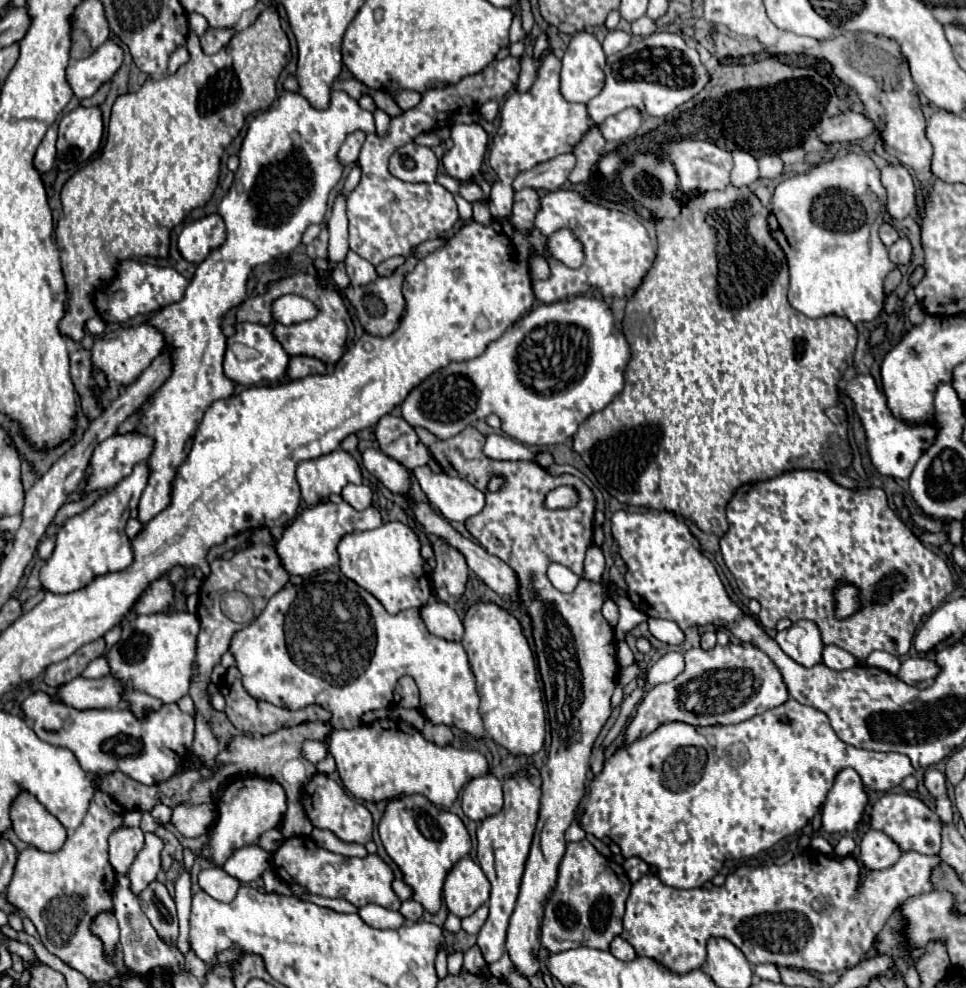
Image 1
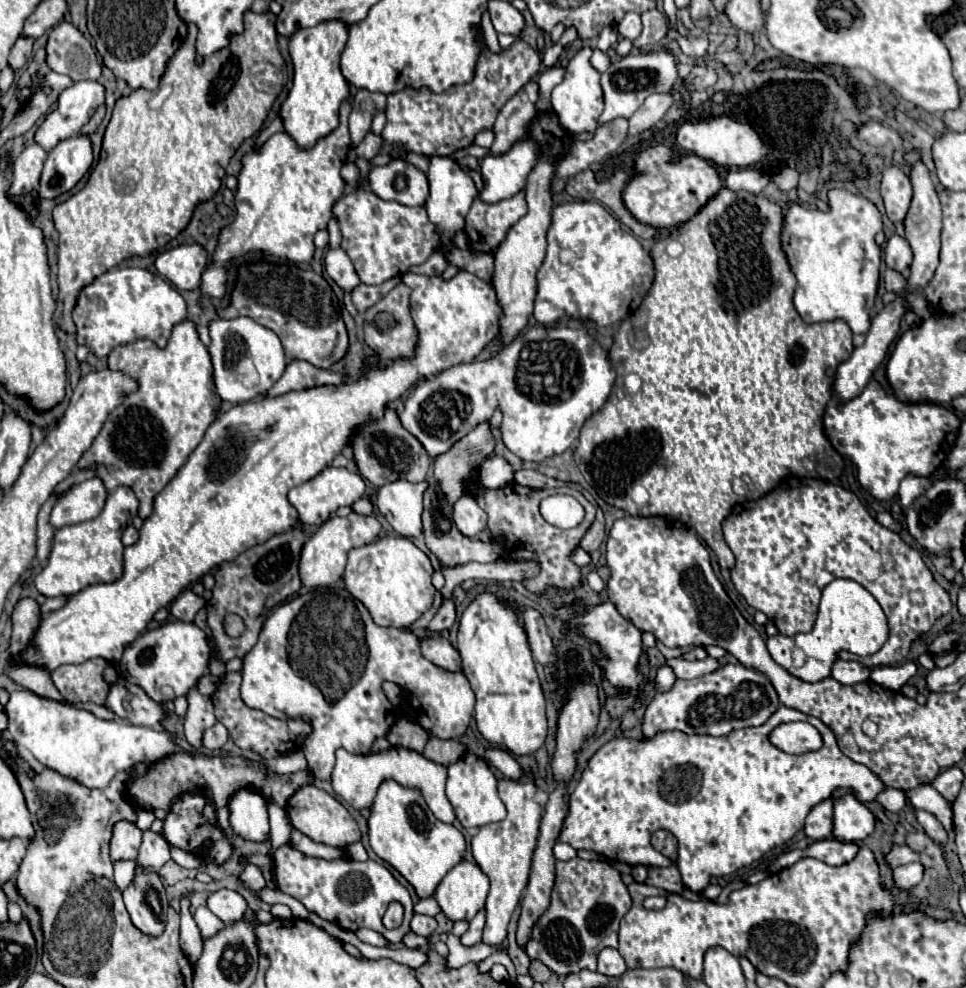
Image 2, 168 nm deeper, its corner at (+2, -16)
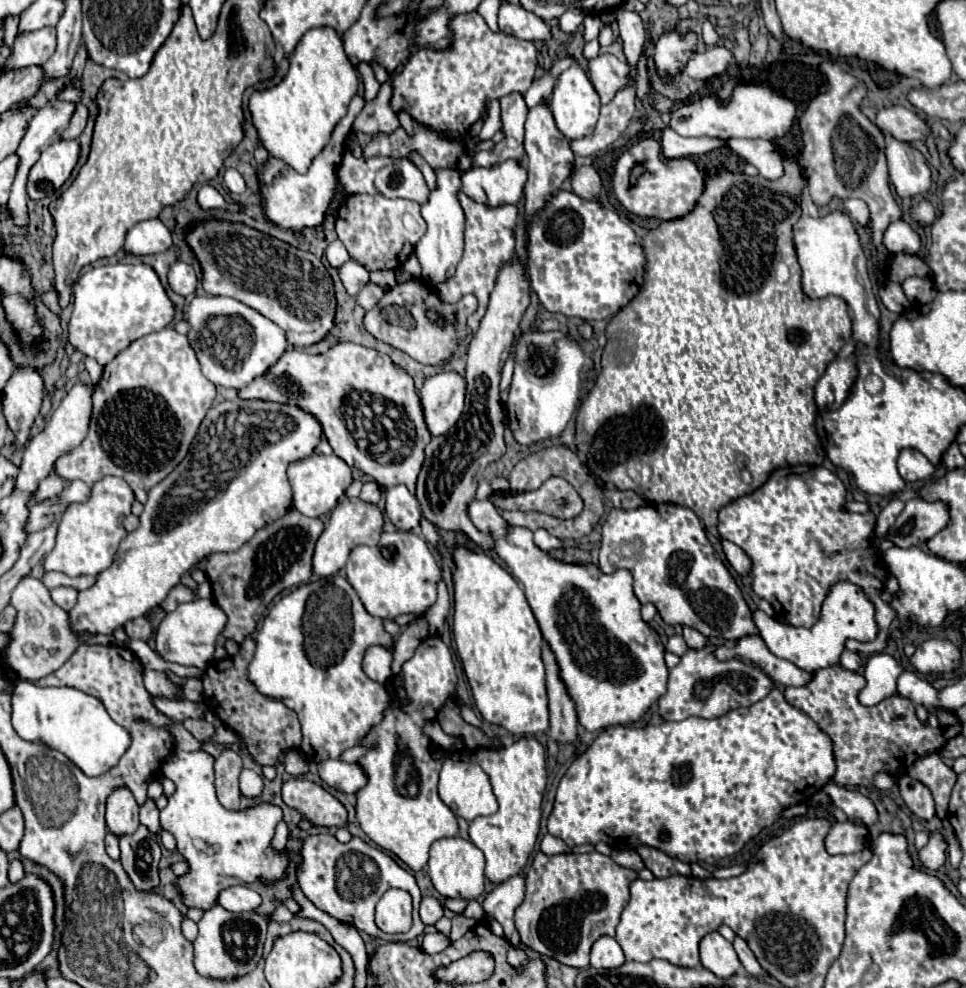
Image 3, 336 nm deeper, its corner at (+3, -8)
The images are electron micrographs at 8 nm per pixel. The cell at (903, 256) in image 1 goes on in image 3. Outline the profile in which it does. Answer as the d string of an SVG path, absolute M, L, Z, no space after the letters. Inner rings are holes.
M904 220L892 222L884 232L884 246L890 254L916 254L922 246L920 234Z

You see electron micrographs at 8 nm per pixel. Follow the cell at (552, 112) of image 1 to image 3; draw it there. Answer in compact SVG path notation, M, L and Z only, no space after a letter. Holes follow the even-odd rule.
M506 160L492 168L474 168L462 176L462 192L478 204L498 208L516 204L526 184L526 168L516 160Z

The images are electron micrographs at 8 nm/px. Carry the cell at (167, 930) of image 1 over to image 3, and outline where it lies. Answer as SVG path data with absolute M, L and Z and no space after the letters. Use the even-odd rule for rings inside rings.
M142 824L136 832L120 836L120 862L138 890L152 892L158 886L160 842Z

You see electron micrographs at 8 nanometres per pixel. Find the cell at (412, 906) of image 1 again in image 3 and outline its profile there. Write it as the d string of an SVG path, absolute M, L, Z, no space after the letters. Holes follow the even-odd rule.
M422 898L420 904L420 918L424 920L424 924L436 924L440 918L444 916L444 906L436 900L436 898Z

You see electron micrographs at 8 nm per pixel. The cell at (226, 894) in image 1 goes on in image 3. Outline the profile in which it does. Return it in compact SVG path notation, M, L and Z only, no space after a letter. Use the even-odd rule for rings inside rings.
M230 886L218 896L218 904L230 912L250 912L256 910L260 902L260 894L248 886Z

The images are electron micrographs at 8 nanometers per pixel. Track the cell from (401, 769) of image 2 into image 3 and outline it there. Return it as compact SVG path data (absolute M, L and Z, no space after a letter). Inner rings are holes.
M324 760L318 764L318 776L332 788L354 794L366 784L366 774L358 764L346 764L340 760Z

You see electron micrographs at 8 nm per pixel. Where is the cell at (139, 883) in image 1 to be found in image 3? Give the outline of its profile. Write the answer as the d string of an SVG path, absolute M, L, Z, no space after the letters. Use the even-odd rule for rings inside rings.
M146 798L146 802L140 806L140 822L154 834L160 834L160 824L158 824L158 808L156 802Z

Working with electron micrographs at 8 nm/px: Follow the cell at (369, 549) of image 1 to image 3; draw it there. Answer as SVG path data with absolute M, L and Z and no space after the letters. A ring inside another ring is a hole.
M382 532L376 546L356 546L348 558L346 574L366 612L382 620L400 614L422 616L436 602L440 568L428 544L412 532Z

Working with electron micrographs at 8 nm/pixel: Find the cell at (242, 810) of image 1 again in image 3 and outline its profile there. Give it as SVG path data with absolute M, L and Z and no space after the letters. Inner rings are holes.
M242 770L240 774L240 792L248 798L256 798L262 794L262 776L254 770Z

